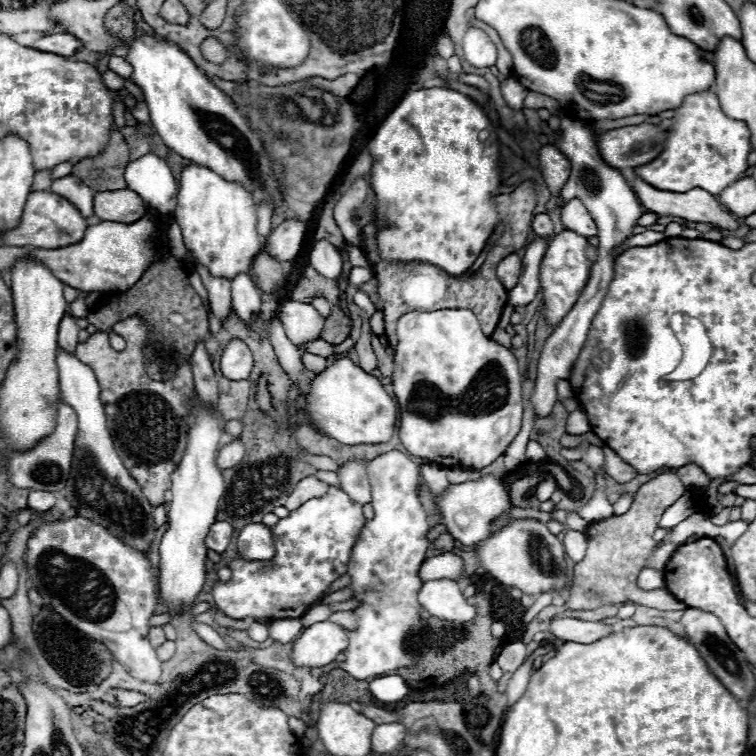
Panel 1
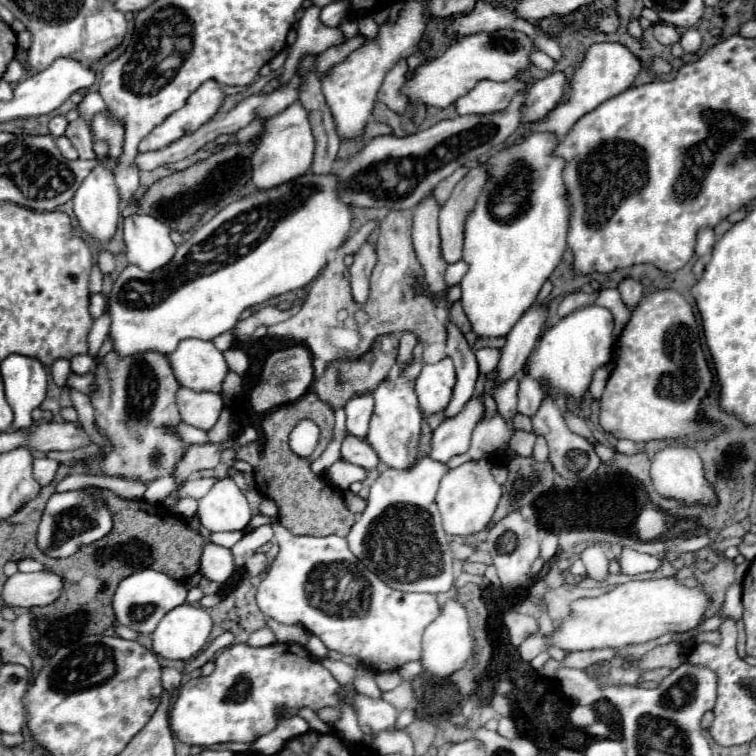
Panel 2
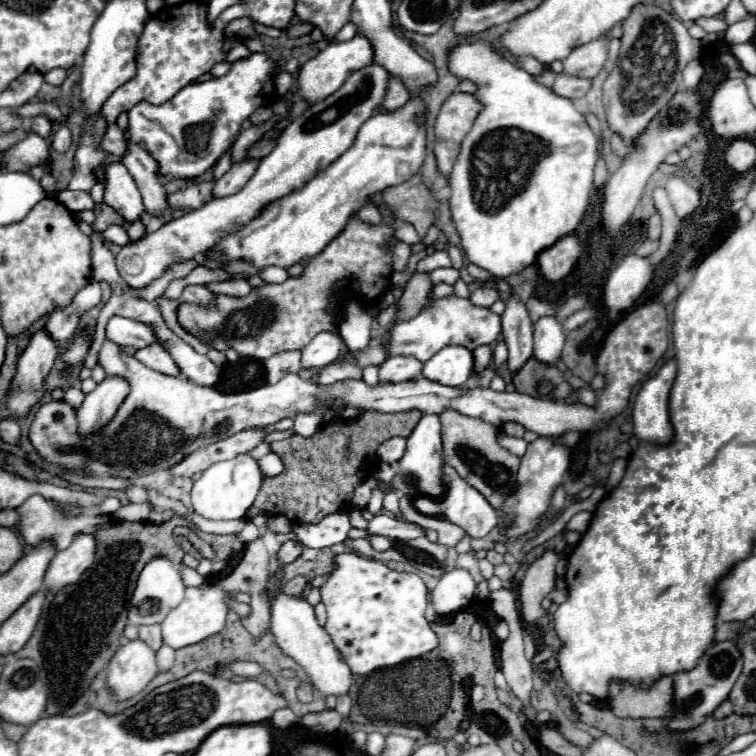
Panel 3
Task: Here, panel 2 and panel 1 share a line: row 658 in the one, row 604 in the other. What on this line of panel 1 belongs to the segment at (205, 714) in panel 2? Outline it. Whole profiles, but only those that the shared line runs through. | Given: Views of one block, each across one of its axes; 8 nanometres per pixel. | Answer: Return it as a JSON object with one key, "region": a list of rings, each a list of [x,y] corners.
{"region":[[[330,486],[326,496],[304,502],[270,528],[276,546],[272,560],[258,562],[238,556],[228,562],[232,578],[228,582],[218,580],[212,586],[216,606],[220,606],[226,616],[242,620],[300,618],[310,606],[318,604],[320,598],[332,594],[332,582],[346,574],[350,552],[358,540],[356,534],[360,534],[364,524],[362,506],[350,502],[342,490]]]}

